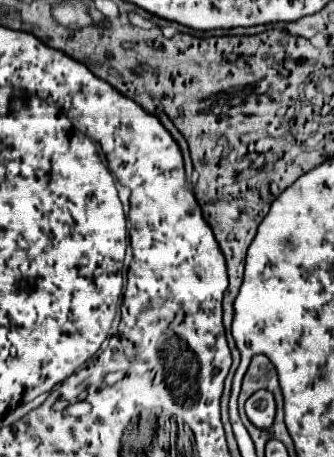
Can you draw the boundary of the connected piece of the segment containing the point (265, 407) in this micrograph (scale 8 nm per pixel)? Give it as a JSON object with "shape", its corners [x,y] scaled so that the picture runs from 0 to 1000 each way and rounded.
{"shape":[[[805,856],[757,860],[757,869],[746,869],[734,882],[734,904],[757,930],[811,934],[817,917],[823,917],[817,860],[805,860]]]}

